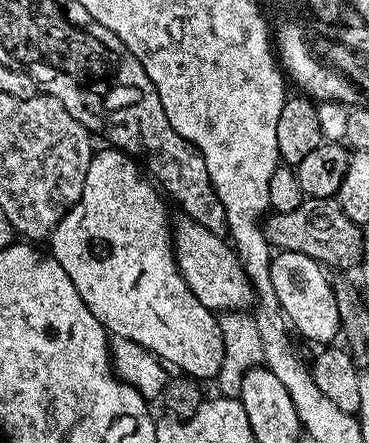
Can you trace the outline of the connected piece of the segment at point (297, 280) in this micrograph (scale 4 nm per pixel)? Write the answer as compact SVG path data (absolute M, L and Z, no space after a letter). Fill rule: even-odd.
M279 251L272 259L270 278L274 285L274 294L278 294L278 302L282 306L285 317L293 329L297 333L301 332L308 340L320 344L316 346L328 346L333 343L332 340L342 332L340 315L338 314L338 304L336 302L336 292L330 280L324 276L325 271L316 260L308 255L298 254L297 252L281 252Z

